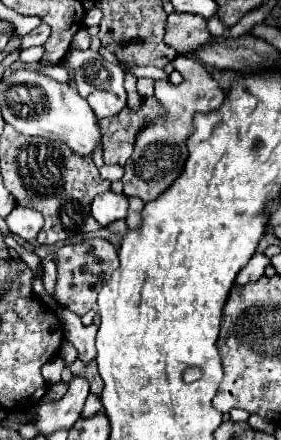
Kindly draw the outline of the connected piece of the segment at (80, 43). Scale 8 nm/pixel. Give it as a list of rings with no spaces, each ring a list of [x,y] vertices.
[[[83,26],[83,28],[75,34],[71,48],[75,48],[75,50],[87,50],[87,48],[89,48],[89,42],[91,42],[91,38],[89,38],[89,34],[87,34],[87,28]]]

